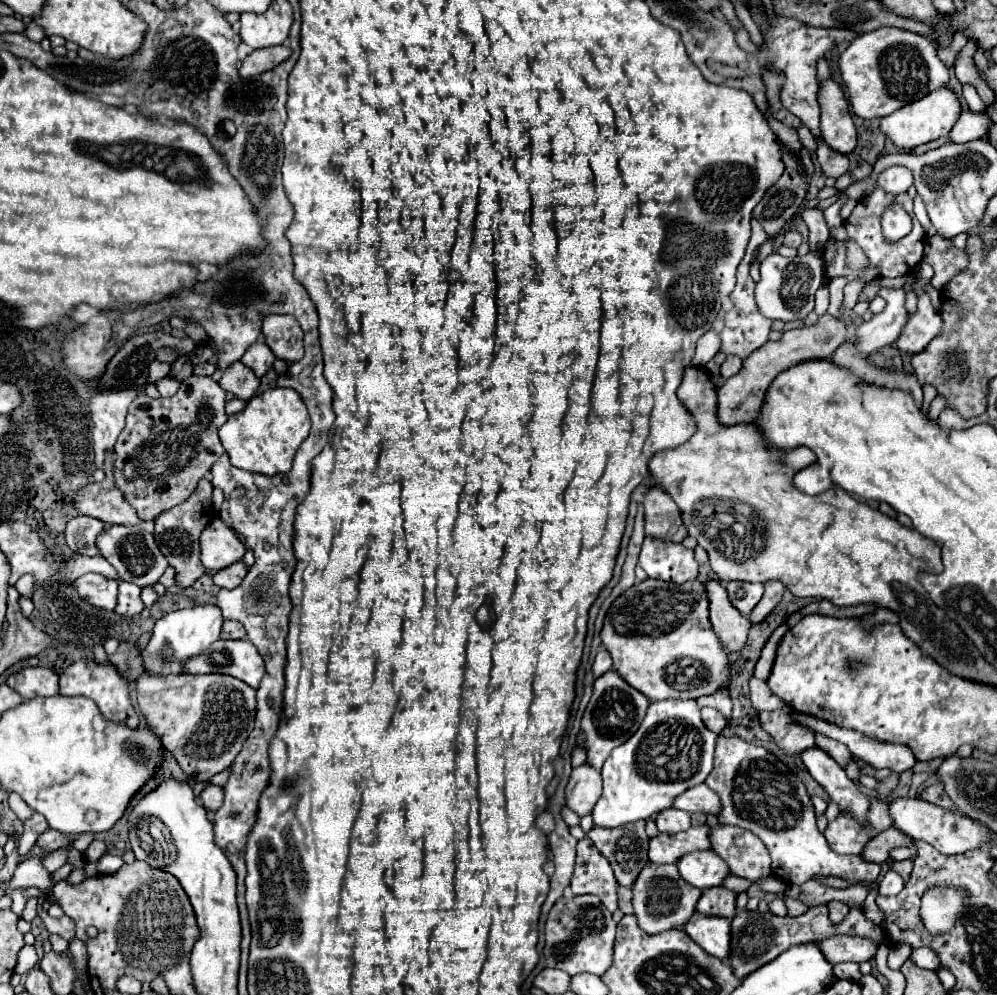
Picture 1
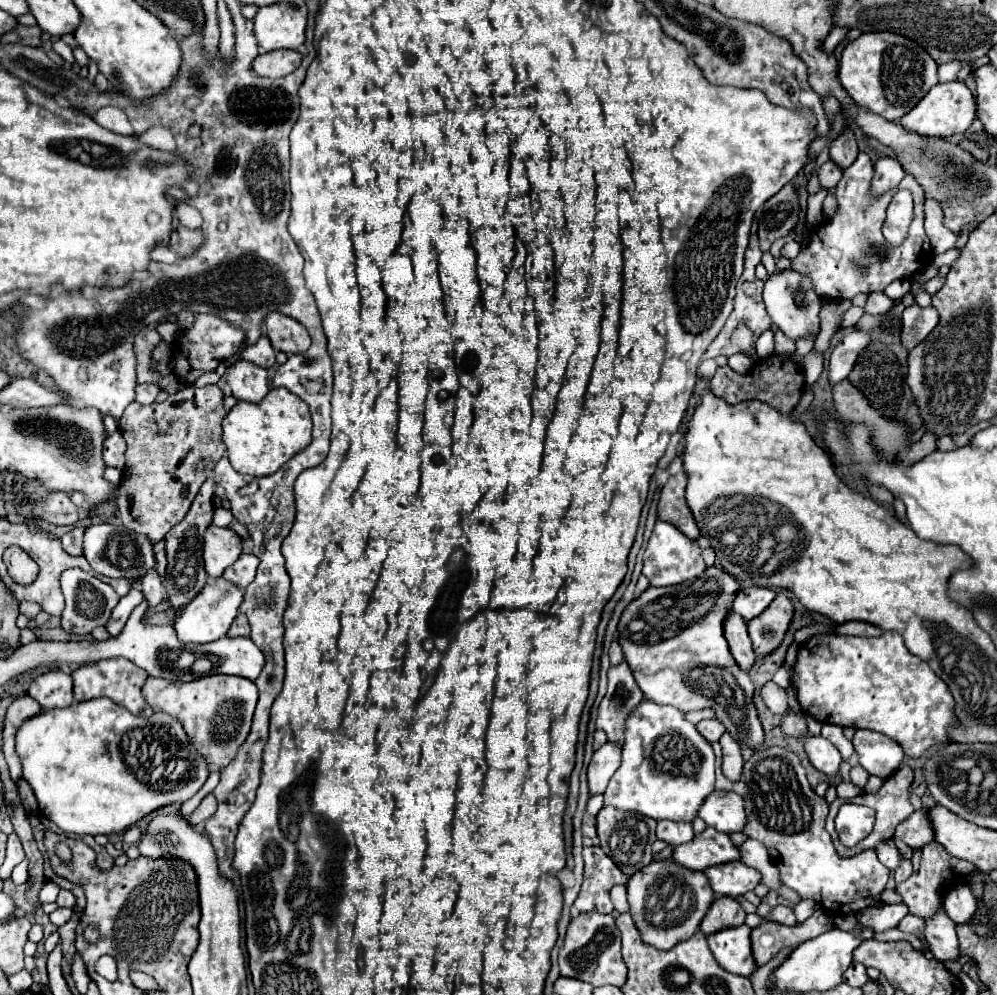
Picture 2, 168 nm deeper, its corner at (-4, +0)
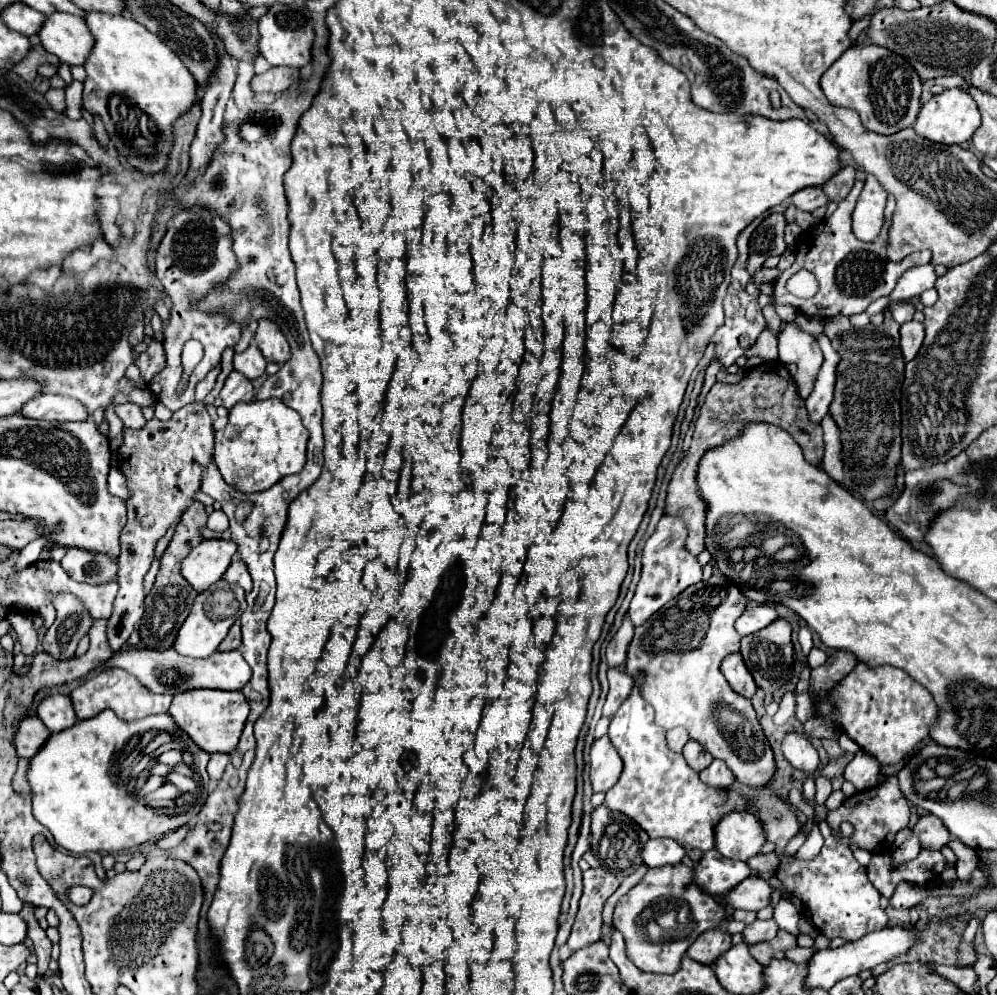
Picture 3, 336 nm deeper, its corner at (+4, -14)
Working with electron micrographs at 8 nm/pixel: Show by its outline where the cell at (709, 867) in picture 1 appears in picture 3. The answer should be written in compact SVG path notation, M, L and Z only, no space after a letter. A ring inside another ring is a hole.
M752 875L750 879L742 881L740 887L734 887L728 895L724 895L726 907L744 909L744 911L760 911L770 905L772 897L772 885L764 881L758 875Z

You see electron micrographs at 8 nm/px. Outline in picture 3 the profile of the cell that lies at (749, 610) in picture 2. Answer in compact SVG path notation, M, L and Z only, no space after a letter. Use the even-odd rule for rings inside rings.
M768 605L750 607L736 619L736 631L740 635L750 635L750 633L760 631L762 627L768 627L776 619L778 619L778 613L774 607L768 607Z

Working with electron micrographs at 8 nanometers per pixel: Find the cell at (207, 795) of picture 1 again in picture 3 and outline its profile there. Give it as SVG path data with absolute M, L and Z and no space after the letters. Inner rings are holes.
M180 827L178 831L174 831L174 833L168 833L168 835L164 835L162 839L158 839L156 841L156 845L160 847L160 849L172 849L172 847L176 847L176 845L180 845L182 843L182 839L186 837L186 833L188 833L188 827Z

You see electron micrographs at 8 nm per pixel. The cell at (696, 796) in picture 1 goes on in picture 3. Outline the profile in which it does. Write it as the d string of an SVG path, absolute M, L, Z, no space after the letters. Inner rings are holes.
M728 813L716 825L716 849L732 861L748 861L760 853L764 843L762 823L752 813Z

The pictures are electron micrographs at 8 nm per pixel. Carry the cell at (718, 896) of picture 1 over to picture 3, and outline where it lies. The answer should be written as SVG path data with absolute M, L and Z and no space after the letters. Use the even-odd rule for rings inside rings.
M712 929L712 931L700 935L700 939L696 939L696 943L692 943L692 947L688 949L686 955L690 959L694 959L696 963L712 965L724 951L728 951L728 947L732 947L730 933L726 933L722 929Z

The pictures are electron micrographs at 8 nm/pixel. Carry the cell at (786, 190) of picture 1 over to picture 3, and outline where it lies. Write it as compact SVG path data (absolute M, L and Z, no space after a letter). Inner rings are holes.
M782 213L768 215L756 227L750 239L750 255L746 265L746 271L750 275L754 275L770 255L782 255L786 251L784 227L786 227L786 219Z

